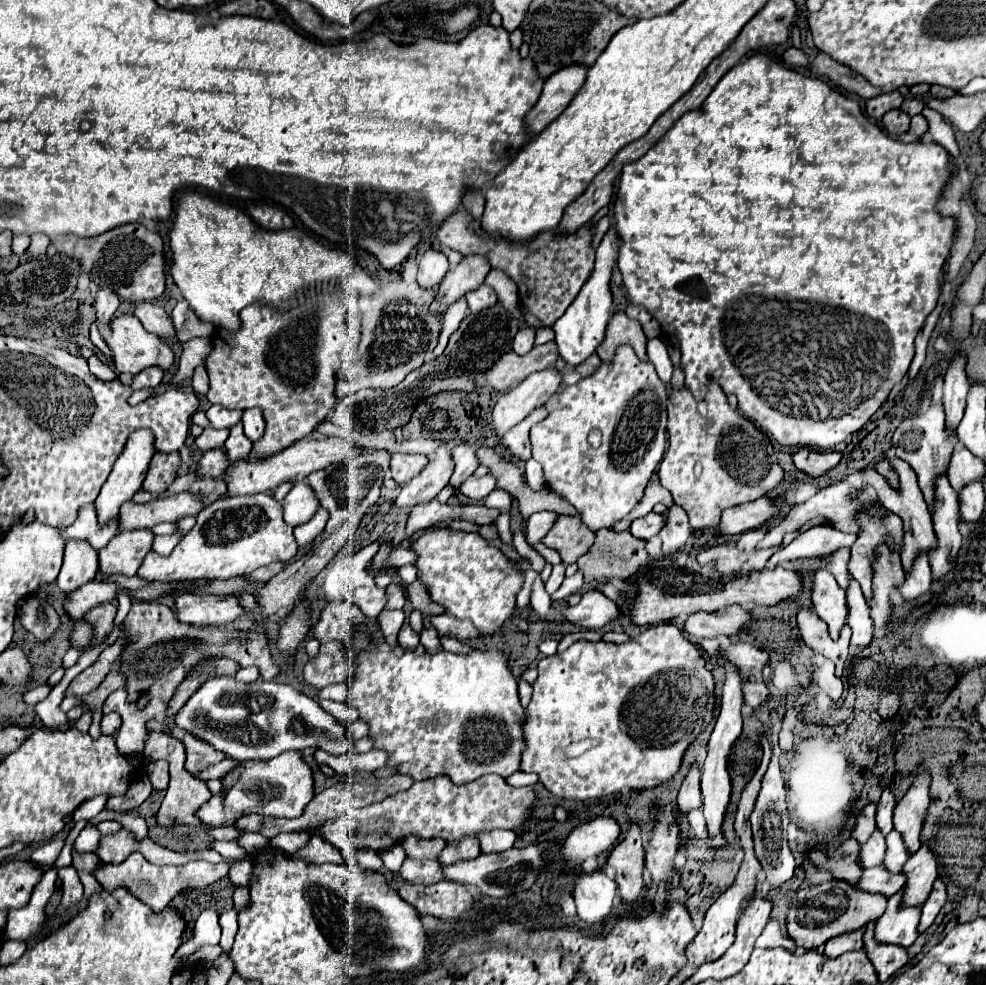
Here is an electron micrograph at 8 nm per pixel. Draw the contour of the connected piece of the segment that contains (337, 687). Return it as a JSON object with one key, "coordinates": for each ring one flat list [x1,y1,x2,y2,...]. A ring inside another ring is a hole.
{"coordinates":[[335,683,328,685,319,691,318,696,319,699,331,699,337,702,345,702,348,697,349,692,349,683]]}

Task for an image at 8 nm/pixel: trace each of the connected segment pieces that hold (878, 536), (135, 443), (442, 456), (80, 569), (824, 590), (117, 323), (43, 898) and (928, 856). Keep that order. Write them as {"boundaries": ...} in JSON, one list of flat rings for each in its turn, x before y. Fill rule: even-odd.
{"boundaries":[[[875,511,861,515,863,533,851,547,851,575,863,587,867,599,873,597,873,563,877,559,877,549,893,537,893,549,903,551,903,519,887,513,887,517,877,519]],[[135,431,135,435,131,435,127,447,123,449,123,453,119,455,119,459,115,461,109,479,101,487,101,493,95,499,97,523,99,525,107,525,109,521,117,519,121,505,127,503,127,501,131,501,133,495,141,489,141,483,143,483,145,473,147,473,147,465,149,465,149,461,151,461,153,455,155,455,155,449,151,447,151,431]],[[443,445,431,455,429,465,407,485,403,485,399,497,395,499,397,507,415,507,421,503,429,503,447,483,453,473,453,459,451,451]],[[71,541,65,547,63,567,57,577,57,587,63,593,73,593,85,583,93,581,99,573,99,559,97,551,87,541]],[[819,569,813,577,813,605,815,613,829,625,831,635,839,635,841,627,847,623,849,607,845,591,827,569]],[[121,315,113,319,107,343,113,349,113,363,119,373,137,375,151,365,167,371,173,365,171,347,157,335,147,333,135,315]],[[84,820,75,823,67,839,65,839,61,855,49,867,49,871,45,871,43,879,35,885,35,891,33,891,33,897,31,897,29,905,23,907,23,909,11,909,9,911,9,921,7,921,7,927,5,927,5,939,23,939,23,941,29,941,33,935,37,935,37,933,43,931,43,927,47,923,45,905,47,905,49,897,55,891,57,871,61,867,71,865,73,842,86,825,87,821]],[[923,845,911,859,905,863,903,871,907,873,905,905,921,905,933,889,935,879,939,877,939,861,931,847]]]}

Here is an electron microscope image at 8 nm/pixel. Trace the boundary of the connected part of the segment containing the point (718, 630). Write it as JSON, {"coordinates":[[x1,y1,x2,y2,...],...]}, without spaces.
{"coordinates":[[731,605,715,613,689,615,683,629,693,641,703,641,717,635,739,635,749,621,751,613,747,609,743,609,741,605]]}

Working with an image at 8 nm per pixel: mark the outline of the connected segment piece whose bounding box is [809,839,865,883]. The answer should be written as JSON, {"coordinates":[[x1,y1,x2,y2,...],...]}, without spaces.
{"coordinates":[[847,839,835,849,825,853,819,849,811,849,809,859,813,865,831,871,833,877,847,879,849,883,859,883,859,877,865,871,859,863,859,853,861,853,861,843,855,839]]}

